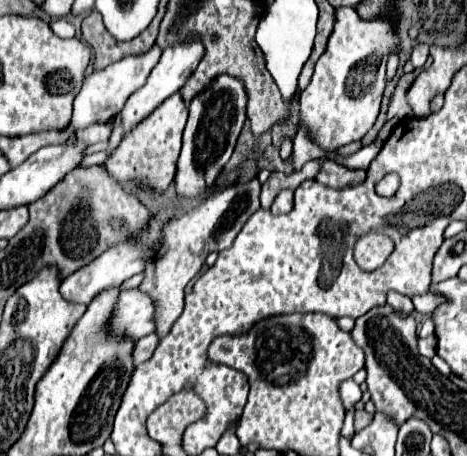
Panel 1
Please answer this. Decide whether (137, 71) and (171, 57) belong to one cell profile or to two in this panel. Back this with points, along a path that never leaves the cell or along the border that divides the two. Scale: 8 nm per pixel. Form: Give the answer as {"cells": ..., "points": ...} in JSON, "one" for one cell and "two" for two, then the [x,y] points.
{"cells":"two","points":[[121,115],[126,100],[146,83],[152,68],[160,59],[162,49]]}

